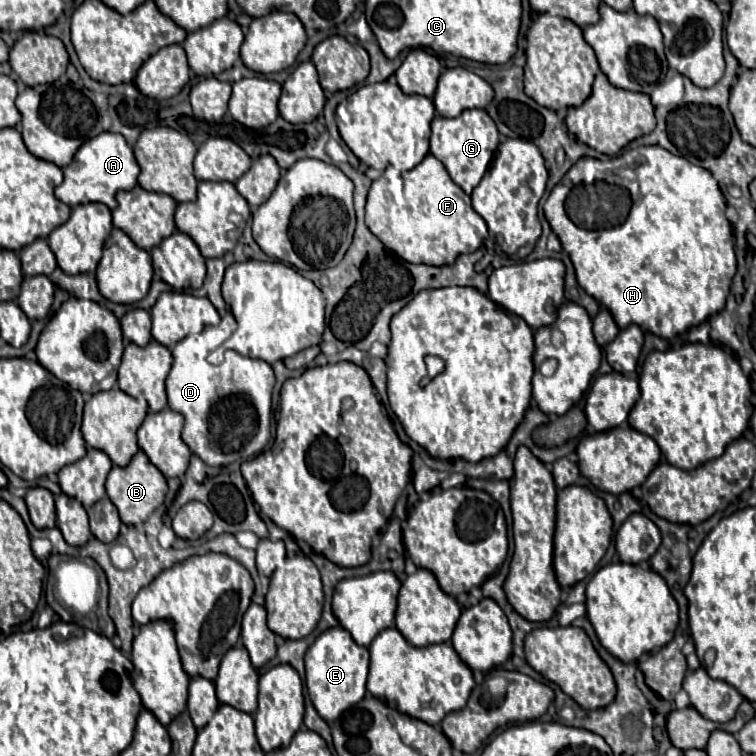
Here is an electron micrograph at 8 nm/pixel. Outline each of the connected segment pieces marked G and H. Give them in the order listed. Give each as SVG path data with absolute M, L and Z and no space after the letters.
M464 110L456 118L444 118L436 116L432 120L432 138L430 138L430 152L446 166L450 178L466 192L470 194L478 182L482 180L494 150L498 146L498 128L494 120L486 114L486 110Z
M656 144L654 146L638 146L634 150L626 150L620 156L614 156L614 158L608 158L608 160L586 158L586 156L580 158L566 172L562 182L558 186L554 186L548 200L544 202L544 216L550 222L556 236L560 238L562 248L568 252L568 256L574 264L574 270L576 270L578 284L592 298L596 298L602 306L606 306L610 310L610 314L614 314L614 320L618 322L620 328L636 324L644 330L654 332L660 338L674 338L674 336L686 332L690 326L698 326L698 324L706 322L712 314L718 314L724 308L724 302L726 302L726 296L728 296L728 290L730 290L730 282L736 274L734 234L732 234L732 226L730 226L724 212L726 212L726 202L724 202L724 196L722 196L720 186L714 180L714 176L706 168L696 166L696 164L688 162L682 156L674 156L672 152L668 152L668 150L664 150Z

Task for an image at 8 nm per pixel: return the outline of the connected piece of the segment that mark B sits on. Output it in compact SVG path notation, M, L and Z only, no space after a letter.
M142 450L136 452L136 456L130 460L128 466L124 468L112 466L108 480L106 480L106 494L118 508L122 522L134 524L134 526L142 526L142 522L146 522L146 518L164 502L166 490L168 486L166 486L164 474L146 458Z

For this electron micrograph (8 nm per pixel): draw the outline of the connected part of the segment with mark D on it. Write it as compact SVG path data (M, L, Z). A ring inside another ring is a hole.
M228 312L218 326L210 326L200 334L190 334L180 340L172 350L174 364L166 380L168 406L186 418L182 440L210 466L226 466L236 460L248 460L264 452L270 442L272 391L276 381L272 366L264 360L240 356L234 350L226 352L226 360L211 360L210 357L212 350L228 340L234 330L236 320ZM214 410L222 410L222 422L216 422Z

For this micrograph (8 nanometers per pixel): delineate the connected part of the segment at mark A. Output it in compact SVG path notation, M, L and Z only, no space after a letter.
M102 132L90 140L86 140L74 160L64 168L64 182L54 190L56 198L62 200L68 206L88 204L88 202L102 202L110 210L118 206L116 192L118 190L132 190L136 186L140 170L136 164L136 158L132 154L132 148L126 144L122 134L116 132Z

